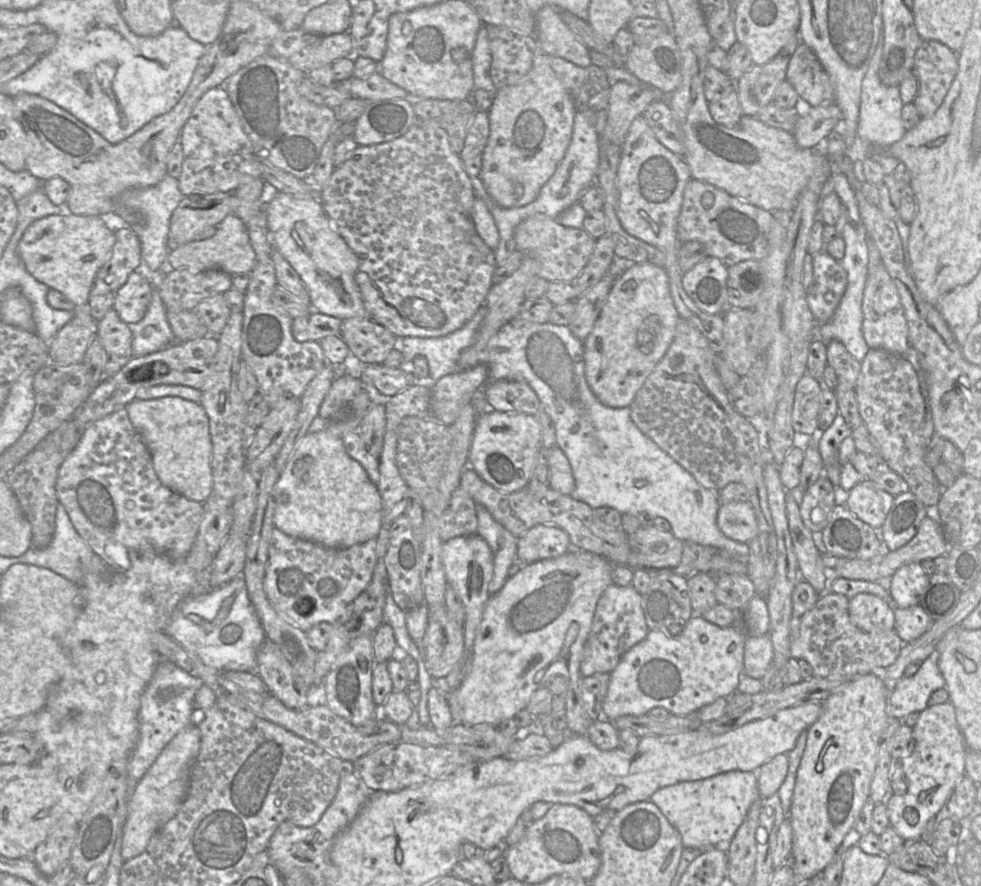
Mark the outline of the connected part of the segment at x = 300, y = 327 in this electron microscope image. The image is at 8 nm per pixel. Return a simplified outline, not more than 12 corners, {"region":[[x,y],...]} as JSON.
{"region":[[311,311],[293,318],[296,341],[340,336],[342,320]]}

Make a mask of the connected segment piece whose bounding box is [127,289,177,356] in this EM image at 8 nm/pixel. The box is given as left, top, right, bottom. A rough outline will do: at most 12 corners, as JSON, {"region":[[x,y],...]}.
{"region":[[155,289],[143,319],[127,323],[133,356],[177,341]]}

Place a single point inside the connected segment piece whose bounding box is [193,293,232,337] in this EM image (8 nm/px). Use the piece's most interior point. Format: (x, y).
(214, 311)

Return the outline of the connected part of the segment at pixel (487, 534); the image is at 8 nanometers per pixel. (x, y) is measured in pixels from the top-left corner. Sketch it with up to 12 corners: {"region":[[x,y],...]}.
{"region":[[478,506],[477,535],[494,557],[489,594],[517,561],[518,538]]}

